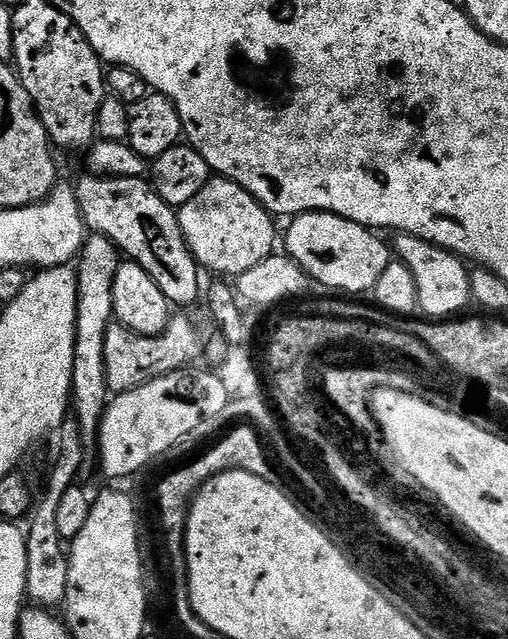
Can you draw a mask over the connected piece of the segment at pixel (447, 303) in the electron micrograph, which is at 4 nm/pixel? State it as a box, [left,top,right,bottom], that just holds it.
[391,234,473,318]

